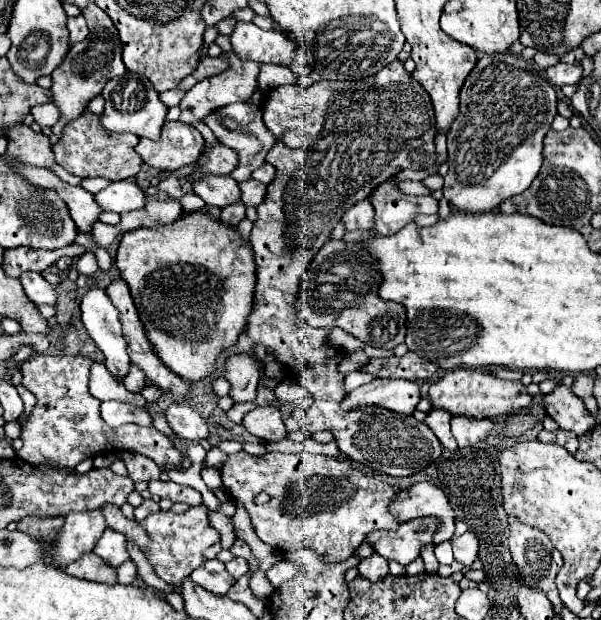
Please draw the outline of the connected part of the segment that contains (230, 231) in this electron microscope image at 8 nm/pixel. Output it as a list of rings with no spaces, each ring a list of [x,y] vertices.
[[[190,213],[180,221],[160,227],[140,227],[122,235],[118,247],[118,271],[128,283],[144,331],[156,347],[160,361],[182,379],[198,381],[214,375],[214,363],[224,349],[232,347],[244,331],[246,317],[252,311],[256,265],[252,249],[240,239],[236,227],[210,219],[202,213]]]

